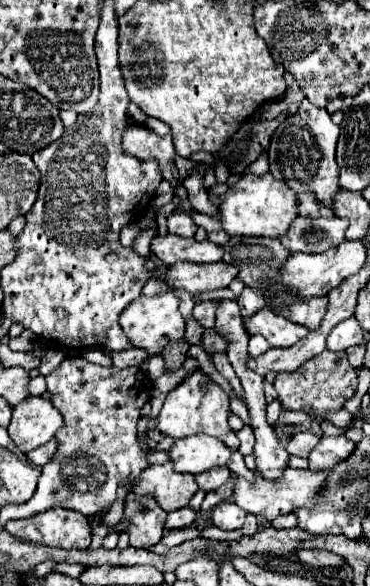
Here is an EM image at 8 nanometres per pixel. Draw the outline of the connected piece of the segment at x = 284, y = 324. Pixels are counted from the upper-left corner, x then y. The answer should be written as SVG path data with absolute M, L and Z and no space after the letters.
M268 307L260 309L258 313L244 319L244 327L250 335L264 335L272 347L290 347L308 335L306 327L292 323L290 319L282 319L280 315L272 313Z

